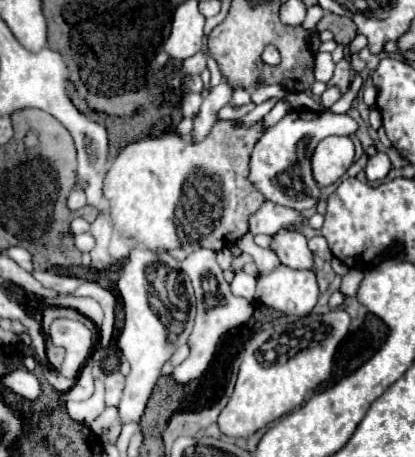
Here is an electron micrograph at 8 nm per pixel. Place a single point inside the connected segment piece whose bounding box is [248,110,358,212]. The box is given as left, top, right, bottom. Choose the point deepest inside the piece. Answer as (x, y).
(279, 165)

